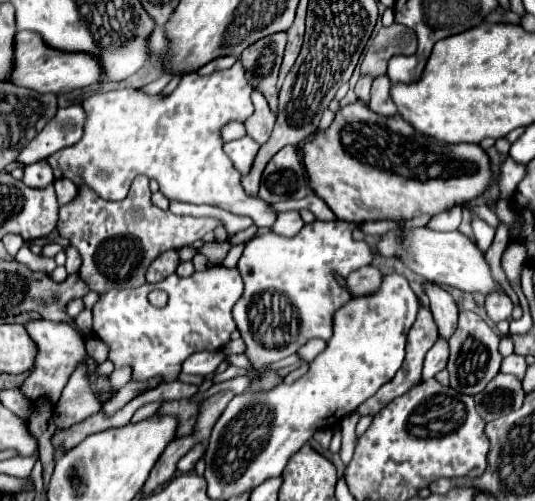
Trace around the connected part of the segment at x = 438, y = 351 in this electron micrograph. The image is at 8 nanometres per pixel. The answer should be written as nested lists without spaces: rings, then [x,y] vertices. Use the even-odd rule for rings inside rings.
[[[437,339],[437,343],[429,349],[423,365],[423,381],[435,377],[439,371],[445,369],[447,365],[447,355],[449,355],[449,345],[443,339]]]

